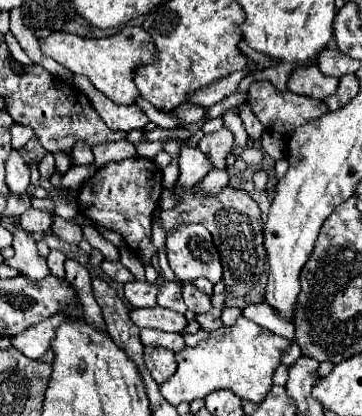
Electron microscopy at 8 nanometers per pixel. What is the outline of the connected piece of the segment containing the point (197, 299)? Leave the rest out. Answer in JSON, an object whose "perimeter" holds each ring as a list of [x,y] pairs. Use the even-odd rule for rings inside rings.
{"perimeter":[[[181,283],[181,291],[183,291],[183,301],[185,301],[189,311],[205,313],[205,311],[211,309],[211,297],[205,295],[203,291],[199,291],[195,285]]]}

